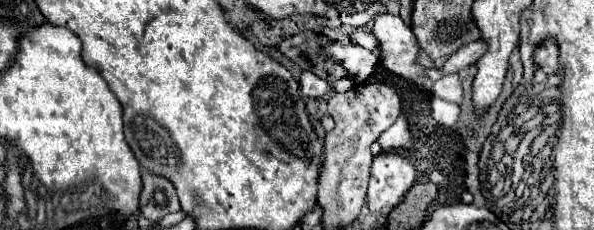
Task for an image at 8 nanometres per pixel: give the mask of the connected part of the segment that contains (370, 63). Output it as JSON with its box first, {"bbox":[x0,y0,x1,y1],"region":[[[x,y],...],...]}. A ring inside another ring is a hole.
{"bbox":[325,43,377,83],"region":[[[329,43],[325,51],[331,59],[339,61],[349,71],[349,77],[353,83],[363,83],[373,73],[377,63],[377,55],[359,45]]]}

